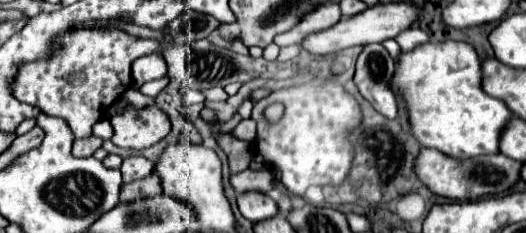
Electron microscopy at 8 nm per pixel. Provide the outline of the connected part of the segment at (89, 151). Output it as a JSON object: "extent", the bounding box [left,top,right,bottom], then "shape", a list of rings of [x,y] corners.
{"extent":[72,136,102,158],"shape":[[[88,136],[88,138],[74,140],[74,150],[72,150],[72,152],[74,152],[76,156],[86,158],[86,156],[92,156],[100,146],[102,146],[102,138],[98,138],[98,136]]]}

